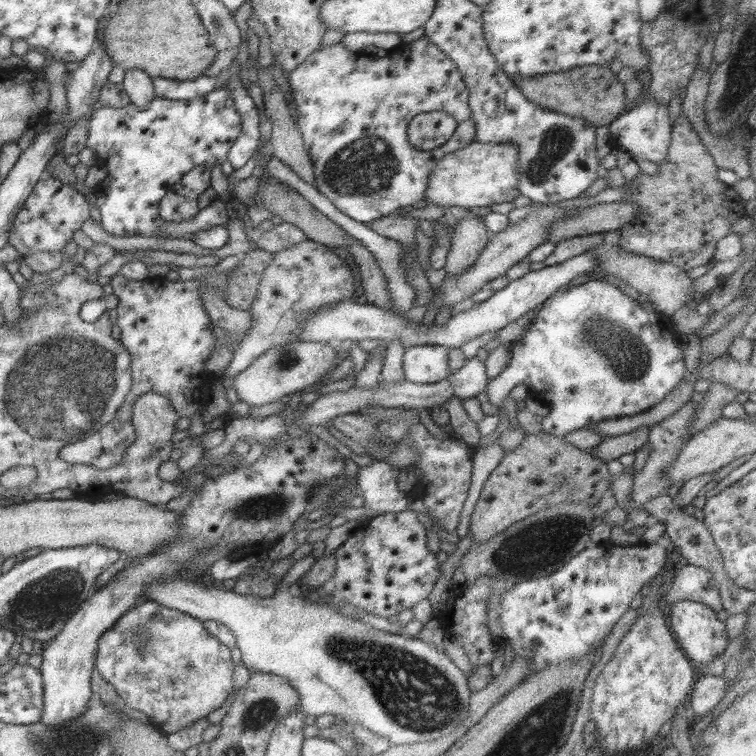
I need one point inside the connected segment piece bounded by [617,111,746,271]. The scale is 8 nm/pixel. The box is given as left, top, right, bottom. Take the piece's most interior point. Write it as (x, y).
(684, 210)

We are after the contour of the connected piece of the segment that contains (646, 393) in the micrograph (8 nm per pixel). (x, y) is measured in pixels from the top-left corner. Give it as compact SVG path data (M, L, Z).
M593 279L580 286L558 289L555 294L551 295L547 301L541 304L541 308L537 310L535 318L531 318L531 324L527 326L523 336L509 345L510 359L508 365L495 378L489 379L489 382L485 384L484 391L487 401L500 408L503 406L503 399L509 395L510 390L516 384L527 385L527 388L529 388L528 397L545 404L552 410L540 419L543 432L558 437L563 437L564 434L572 430L579 430L587 424L591 424L591 422L601 422L601 420L609 418L617 419L618 417L635 416L639 412L645 412L645 410L651 408L657 402L661 402L663 397L670 393L674 386L682 379L683 375L687 373L682 350L679 348L681 344L680 335L664 315L660 314L657 310L645 311L637 301L631 300L629 296L625 296L621 291L621 285L611 279Z

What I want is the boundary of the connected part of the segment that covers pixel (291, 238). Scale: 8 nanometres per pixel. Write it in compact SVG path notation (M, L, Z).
M282 221L267 231L259 231L255 227L249 228L247 238L255 242L259 249L273 254L305 240L306 236L295 225Z

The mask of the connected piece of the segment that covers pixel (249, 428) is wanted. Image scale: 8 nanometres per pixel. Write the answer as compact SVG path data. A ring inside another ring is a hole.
M280 413L265 418L253 418L253 416L243 416L230 419L223 428L223 442L219 446L215 446L210 451L212 464L221 462L225 454L231 452L233 445L237 440L245 440L246 442L257 441L264 442L265 439L275 438L276 434L285 433L287 430L284 424L284 418Z

